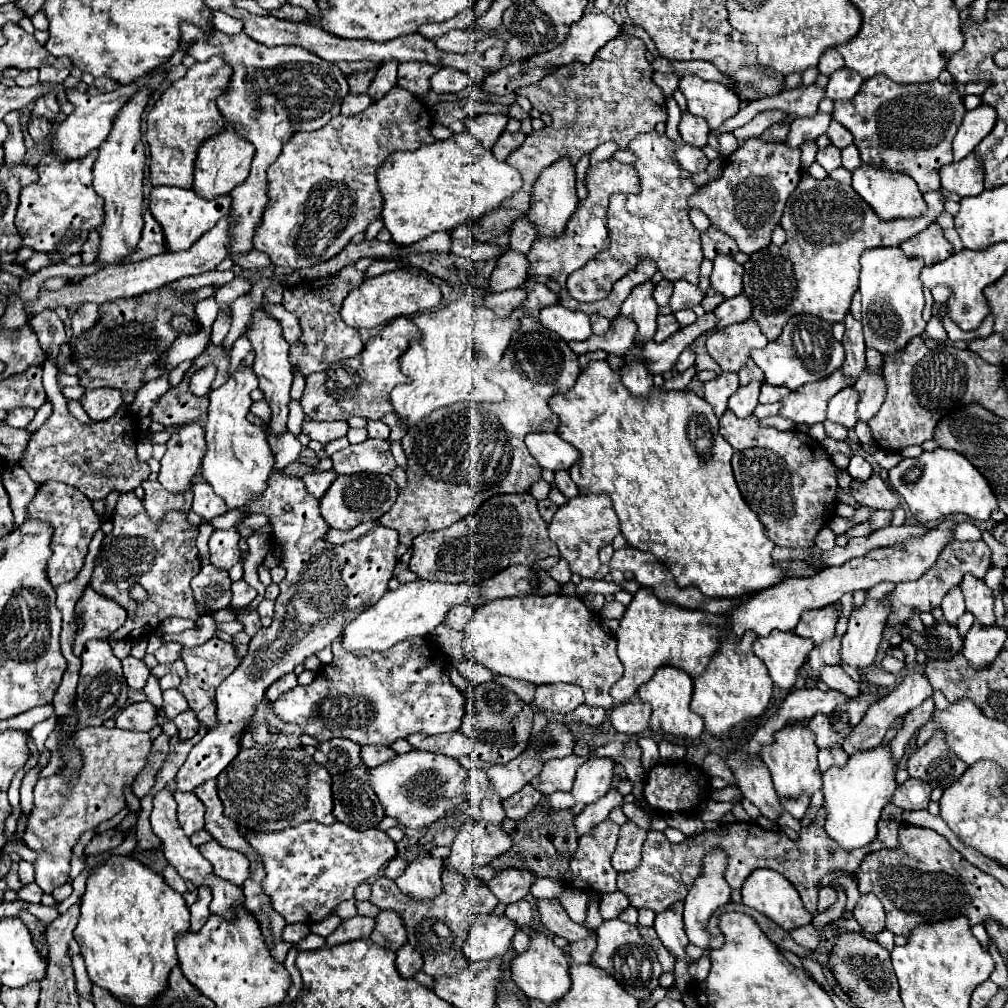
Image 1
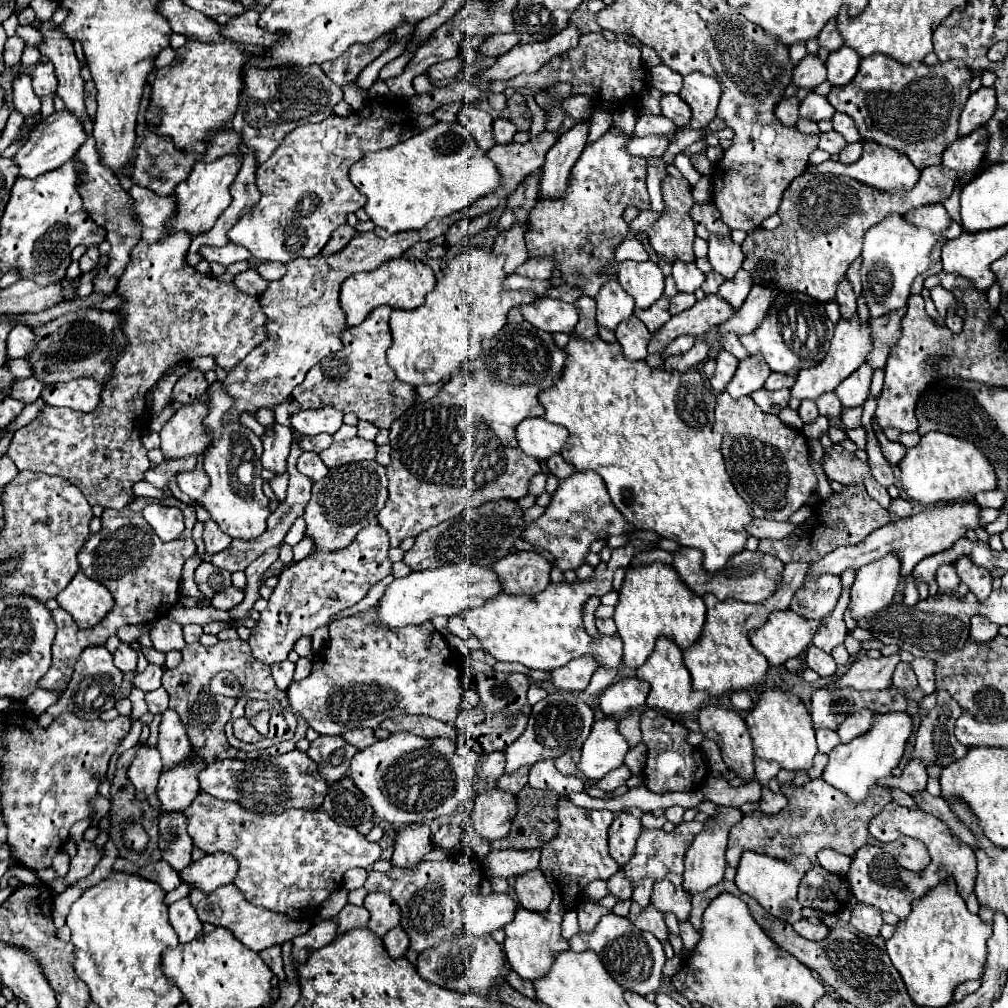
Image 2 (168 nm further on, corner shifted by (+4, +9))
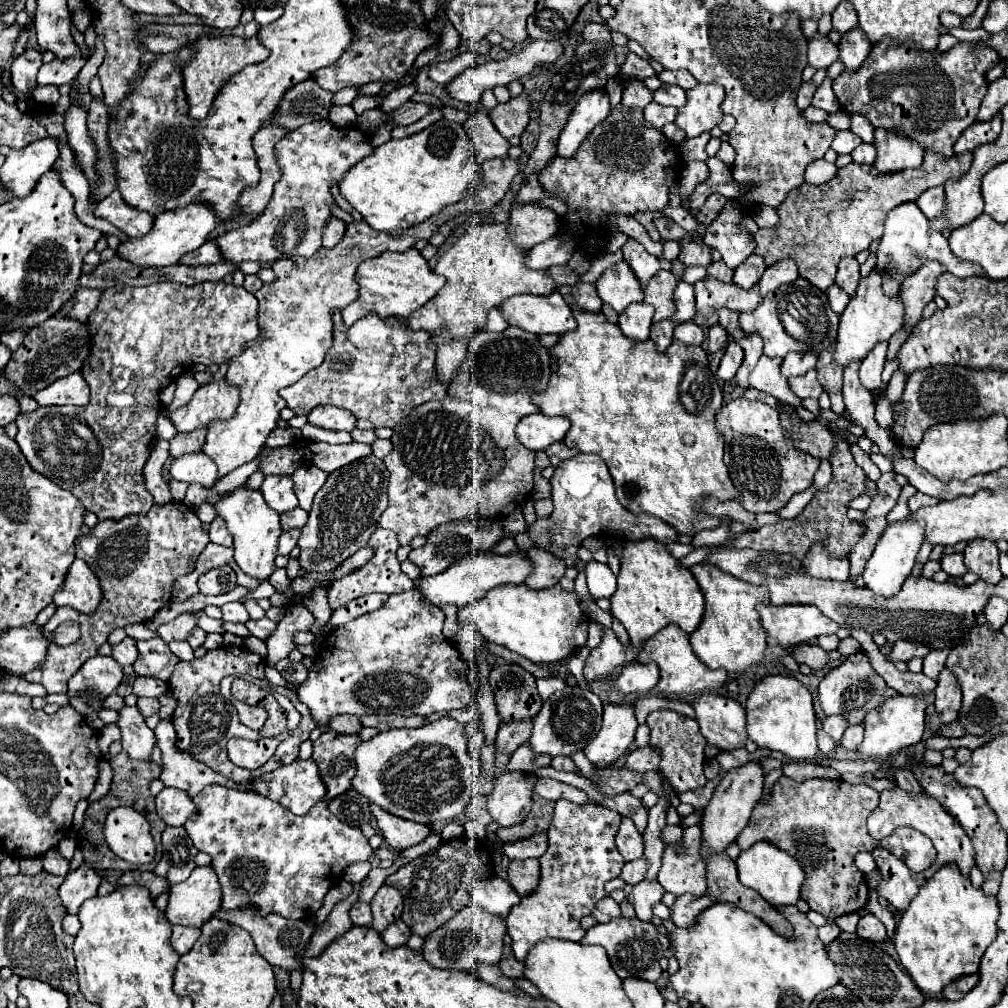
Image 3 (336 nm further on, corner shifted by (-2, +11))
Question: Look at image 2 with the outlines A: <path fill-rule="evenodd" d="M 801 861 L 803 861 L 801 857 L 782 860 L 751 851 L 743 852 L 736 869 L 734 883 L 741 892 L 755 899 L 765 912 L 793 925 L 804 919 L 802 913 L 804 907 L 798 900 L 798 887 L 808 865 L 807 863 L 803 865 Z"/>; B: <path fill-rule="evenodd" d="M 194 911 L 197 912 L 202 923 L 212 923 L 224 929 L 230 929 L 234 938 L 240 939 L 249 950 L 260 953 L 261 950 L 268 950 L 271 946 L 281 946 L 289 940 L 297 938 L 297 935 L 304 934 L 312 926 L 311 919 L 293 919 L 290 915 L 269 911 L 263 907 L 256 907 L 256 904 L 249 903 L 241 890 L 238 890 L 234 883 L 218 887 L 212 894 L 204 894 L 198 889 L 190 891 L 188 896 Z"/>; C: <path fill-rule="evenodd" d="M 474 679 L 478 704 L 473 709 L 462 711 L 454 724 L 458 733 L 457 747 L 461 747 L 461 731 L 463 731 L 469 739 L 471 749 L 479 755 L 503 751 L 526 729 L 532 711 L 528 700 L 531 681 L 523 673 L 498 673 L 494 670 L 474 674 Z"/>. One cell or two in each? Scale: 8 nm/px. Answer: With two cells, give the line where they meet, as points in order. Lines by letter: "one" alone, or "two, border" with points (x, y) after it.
A: one
B: one
C: one

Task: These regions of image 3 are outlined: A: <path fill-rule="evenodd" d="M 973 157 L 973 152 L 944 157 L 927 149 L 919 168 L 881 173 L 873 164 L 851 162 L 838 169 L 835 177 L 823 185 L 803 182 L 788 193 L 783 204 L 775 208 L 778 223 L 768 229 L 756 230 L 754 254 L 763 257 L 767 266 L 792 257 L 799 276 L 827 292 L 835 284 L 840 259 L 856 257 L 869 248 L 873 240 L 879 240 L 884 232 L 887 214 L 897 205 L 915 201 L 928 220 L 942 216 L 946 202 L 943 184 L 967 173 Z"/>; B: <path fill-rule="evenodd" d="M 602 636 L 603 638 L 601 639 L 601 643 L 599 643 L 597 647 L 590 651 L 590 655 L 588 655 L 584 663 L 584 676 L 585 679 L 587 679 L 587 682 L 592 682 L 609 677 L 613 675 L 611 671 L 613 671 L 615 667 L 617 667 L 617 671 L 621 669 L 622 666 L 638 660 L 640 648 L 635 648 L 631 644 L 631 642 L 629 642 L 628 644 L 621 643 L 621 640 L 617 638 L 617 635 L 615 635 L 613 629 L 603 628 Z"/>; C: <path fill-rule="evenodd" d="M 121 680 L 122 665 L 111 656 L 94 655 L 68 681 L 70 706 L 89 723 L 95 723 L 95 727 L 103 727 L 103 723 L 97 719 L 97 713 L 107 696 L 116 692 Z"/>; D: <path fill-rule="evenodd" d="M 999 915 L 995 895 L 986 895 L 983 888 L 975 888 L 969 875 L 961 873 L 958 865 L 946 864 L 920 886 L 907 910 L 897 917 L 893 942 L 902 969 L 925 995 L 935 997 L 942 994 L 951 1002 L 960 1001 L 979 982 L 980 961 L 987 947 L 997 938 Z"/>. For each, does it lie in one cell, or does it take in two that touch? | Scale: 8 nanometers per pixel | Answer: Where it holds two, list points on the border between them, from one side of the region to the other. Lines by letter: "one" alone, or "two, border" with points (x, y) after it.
A: two, border (942, 186), (930, 187), (914, 200)
B: one
C: one
D: two, border (977, 974), (971, 973), (959, 976), (952, 980), (941, 991), (942, 993)

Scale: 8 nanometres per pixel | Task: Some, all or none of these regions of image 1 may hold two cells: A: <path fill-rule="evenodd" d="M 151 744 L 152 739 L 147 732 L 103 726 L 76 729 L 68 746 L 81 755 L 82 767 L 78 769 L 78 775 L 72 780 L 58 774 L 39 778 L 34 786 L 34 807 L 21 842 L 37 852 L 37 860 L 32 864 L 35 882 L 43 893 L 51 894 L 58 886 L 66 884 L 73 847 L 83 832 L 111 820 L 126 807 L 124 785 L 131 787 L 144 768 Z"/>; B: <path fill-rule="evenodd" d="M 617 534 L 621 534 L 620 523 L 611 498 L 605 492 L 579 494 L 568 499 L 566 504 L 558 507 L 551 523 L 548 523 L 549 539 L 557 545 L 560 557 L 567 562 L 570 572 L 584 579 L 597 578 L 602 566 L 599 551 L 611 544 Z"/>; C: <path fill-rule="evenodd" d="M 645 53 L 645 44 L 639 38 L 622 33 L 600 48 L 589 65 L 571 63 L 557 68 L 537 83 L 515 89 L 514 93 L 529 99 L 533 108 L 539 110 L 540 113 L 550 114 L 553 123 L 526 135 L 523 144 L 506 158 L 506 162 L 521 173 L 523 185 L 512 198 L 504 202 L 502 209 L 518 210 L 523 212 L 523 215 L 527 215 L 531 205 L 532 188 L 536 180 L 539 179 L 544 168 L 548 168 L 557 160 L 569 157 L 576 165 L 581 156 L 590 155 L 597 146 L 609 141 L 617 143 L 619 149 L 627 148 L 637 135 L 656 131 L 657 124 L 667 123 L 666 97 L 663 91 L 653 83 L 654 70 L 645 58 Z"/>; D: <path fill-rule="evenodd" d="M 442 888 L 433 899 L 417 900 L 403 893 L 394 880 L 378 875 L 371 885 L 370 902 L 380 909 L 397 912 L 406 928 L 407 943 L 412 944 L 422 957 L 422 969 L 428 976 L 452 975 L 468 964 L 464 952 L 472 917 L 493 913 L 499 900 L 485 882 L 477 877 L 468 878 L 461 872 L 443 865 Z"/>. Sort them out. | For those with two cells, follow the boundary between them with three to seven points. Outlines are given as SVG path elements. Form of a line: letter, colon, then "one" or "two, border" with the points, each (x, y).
A: one
B: one
C: one
D: one

